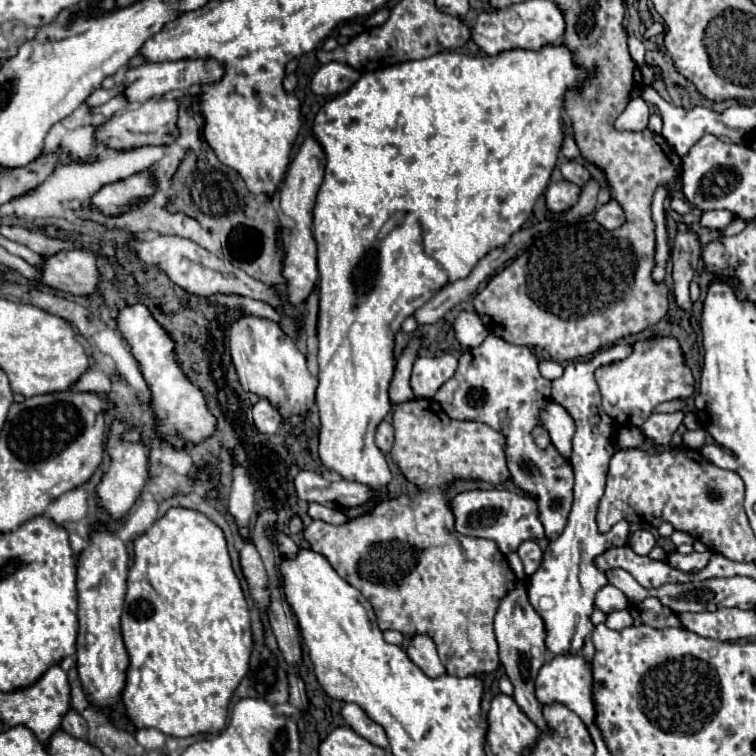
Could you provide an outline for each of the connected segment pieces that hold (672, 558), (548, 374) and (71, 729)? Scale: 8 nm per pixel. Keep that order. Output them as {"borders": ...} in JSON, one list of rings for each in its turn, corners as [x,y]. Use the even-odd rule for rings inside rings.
{"borders":[[[[706,550],[706,552],[692,552],[692,554],[678,554],[678,552],[672,552],[668,556],[668,562],[684,572],[696,572],[696,570],[702,570],[710,558],[714,556],[714,552]]],[[[542,360],[538,368],[540,368],[540,374],[544,378],[548,378],[548,380],[560,378],[560,374],[562,374],[562,366],[558,362],[554,362],[554,360]]],[[[70,710],[70,712],[64,716],[64,720],[62,720],[62,730],[68,732],[70,736],[74,736],[74,738],[86,738],[88,726],[86,726],[86,720],[84,720],[78,712]]]]}

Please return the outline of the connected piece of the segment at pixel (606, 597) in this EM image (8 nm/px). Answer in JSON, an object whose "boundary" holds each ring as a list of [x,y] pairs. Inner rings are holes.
{"boundary":[[[606,584],[596,594],[596,608],[600,608],[606,614],[610,614],[614,610],[622,610],[626,606],[628,606],[626,596],[616,586],[612,586],[612,584]]]}

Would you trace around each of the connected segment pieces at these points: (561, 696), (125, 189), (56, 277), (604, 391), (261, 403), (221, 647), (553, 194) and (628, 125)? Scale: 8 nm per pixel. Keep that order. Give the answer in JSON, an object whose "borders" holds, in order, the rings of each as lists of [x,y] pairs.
{"borders":[[[[566,654],[566,656],[554,656],[550,662],[546,662],[538,676],[534,694],[540,704],[564,704],[572,712],[576,712],[584,724],[594,722],[594,700],[592,700],[592,668],[580,654]]],[[[138,172],[126,180],[102,186],[92,196],[92,202],[106,216],[114,216],[128,210],[136,198],[144,198],[144,194],[152,194],[152,174]]],[[[62,250],[54,256],[42,256],[40,276],[42,284],[50,288],[84,296],[94,292],[100,272],[92,254],[84,250]]],[[[648,338],[636,342],[632,354],[622,362],[596,368],[596,382],[604,412],[620,426],[642,426],[660,402],[680,396],[690,398],[694,394],[694,376],[684,362],[676,338]]],[[[260,398],[252,410],[248,412],[248,420],[250,420],[250,414],[252,414],[252,426],[260,432],[260,434],[276,434],[278,428],[282,426],[280,422],[280,414],[276,414],[276,410],[272,410],[270,402]]],[[[170,508],[162,518],[158,518],[152,528],[136,538],[134,542],[134,562],[128,572],[128,584],[126,584],[126,598],[124,598],[124,612],[122,612],[122,636],[124,644],[130,656],[130,668],[126,678],[126,688],[122,692],[122,702],[126,706],[126,714],[132,720],[136,728],[156,728],[168,736],[196,736],[196,734],[214,734],[220,732],[226,726],[228,718],[228,704],[238,688],[240,680],[248,672],[248,660],[252,652],[252,630],[250,630],[250,612],[244,598],[244,592],[240,588],[240,580],[236,578],[232,570],[232,560],[228,556],[226,538],[222,530],[208,520],[202,512],[188,510],[188,508]]],[[[566,180],[552,182],[546,190],[546,206],[550,212],[564,212],[578,202],[580,192],[582,190],[572,182],[566,182]]],[[[632,98],[626,106],[626,110],[618,116],[616,120],[616,128],[618,130],[632,130],[632,132],[640,132],[646,130],[648,126],[648,104],[642,98]]]]}

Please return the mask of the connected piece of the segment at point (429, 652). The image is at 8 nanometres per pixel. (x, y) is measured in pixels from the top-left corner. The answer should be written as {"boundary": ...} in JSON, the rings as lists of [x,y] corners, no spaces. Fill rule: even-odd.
{"boundary":[[[414,636],[412,644],[408,646],[408,656],[428,678],[438,678],[446,674],[446,668],[438,658],[436,646],[428,636]]]}

